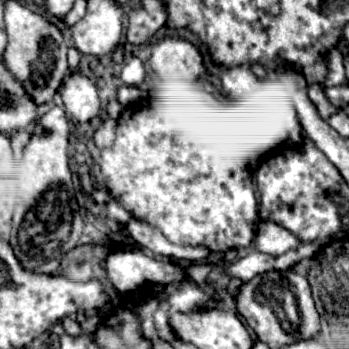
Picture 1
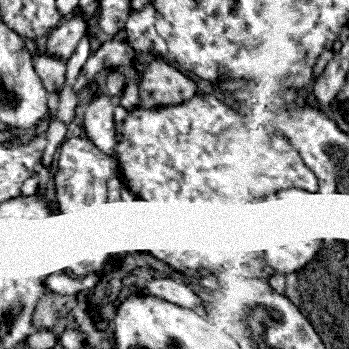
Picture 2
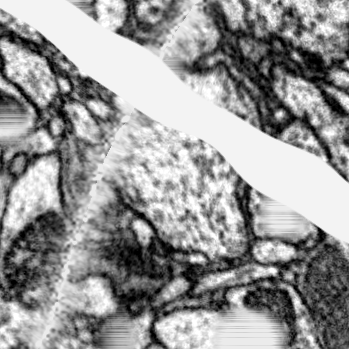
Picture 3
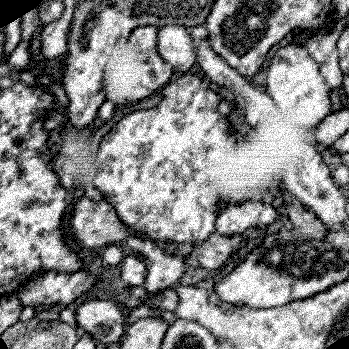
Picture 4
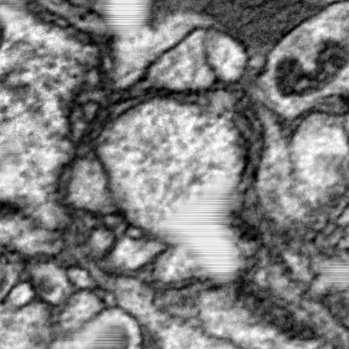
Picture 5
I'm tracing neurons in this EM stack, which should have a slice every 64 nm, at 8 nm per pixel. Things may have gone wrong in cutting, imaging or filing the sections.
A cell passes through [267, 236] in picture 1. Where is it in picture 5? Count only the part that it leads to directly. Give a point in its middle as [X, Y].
[226, 55]

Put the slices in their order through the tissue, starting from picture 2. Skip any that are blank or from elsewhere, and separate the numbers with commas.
2, 5, 4, 3, 1

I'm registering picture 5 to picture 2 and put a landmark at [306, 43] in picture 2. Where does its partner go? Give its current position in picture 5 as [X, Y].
[61, 51]

